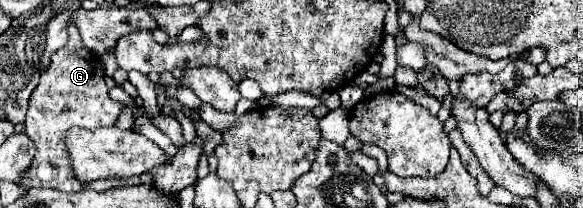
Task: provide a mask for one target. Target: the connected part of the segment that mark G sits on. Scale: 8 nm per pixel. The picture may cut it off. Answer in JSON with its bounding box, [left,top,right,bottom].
[23,27,119,191]

